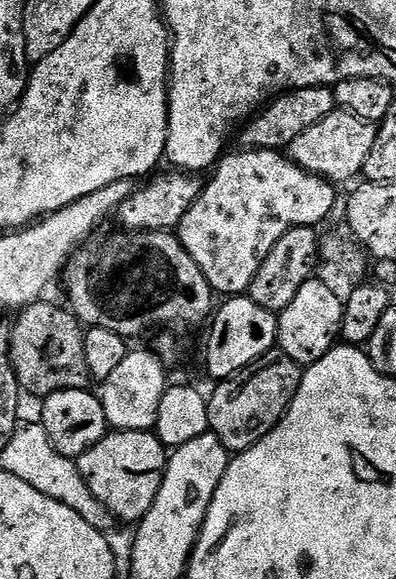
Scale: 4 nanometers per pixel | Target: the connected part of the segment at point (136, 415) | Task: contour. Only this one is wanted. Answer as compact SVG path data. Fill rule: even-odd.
M129 351L126 359L110 373L110 378L102 381L98 395L102 402L102 410L106 412L108 425L113 431L139 432L151 431L157 422L158 405L162 402L164 389L169 387L170 380L164 377L166 365L155 351Z

